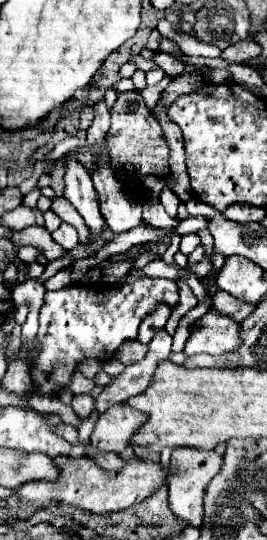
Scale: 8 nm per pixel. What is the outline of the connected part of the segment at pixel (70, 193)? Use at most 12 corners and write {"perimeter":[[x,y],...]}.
{"perimeter":[[66,161],[64,197],[84,217],[92,235],[104,219],[98,193],[84,165]]}

